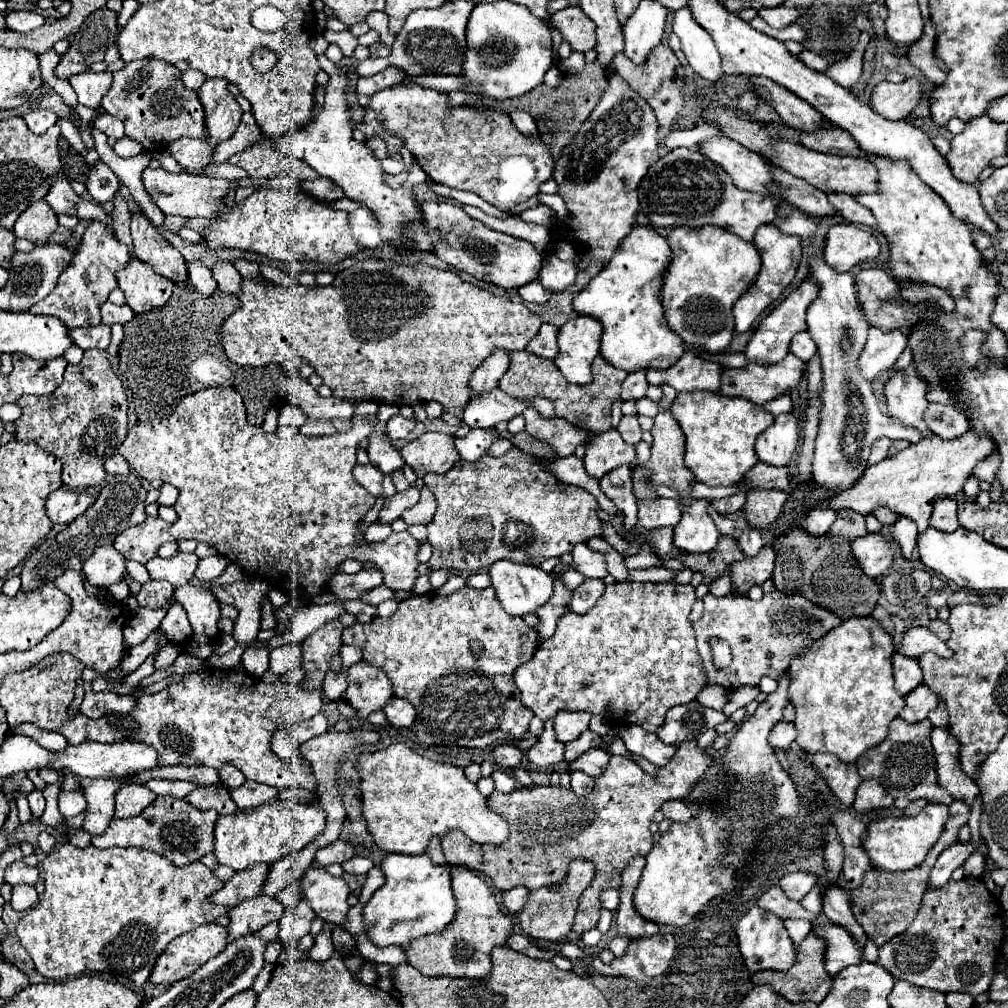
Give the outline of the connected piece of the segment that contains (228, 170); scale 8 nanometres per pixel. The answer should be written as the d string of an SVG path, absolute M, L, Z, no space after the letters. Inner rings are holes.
M228 162L210 164L204 170L204 176L218 176L218 178L224 178L224 180L242 180L242 178L248 178L248 174L242 168L236 168L232 164L228 164Z

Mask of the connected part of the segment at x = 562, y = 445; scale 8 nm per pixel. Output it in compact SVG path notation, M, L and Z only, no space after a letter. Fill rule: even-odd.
M526 410L526 432L544 444L548 444L555 454L555 458L562 458L574 454L577 446L584 444L588 432L572 426L564 418L544 420L536 410Z

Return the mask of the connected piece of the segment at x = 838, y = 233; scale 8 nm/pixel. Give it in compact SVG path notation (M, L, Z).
M838 224L828 230L826 246L824 246L824 262L834 268L836 272L850 272L856 264L860 264L866 258L876 258L880 250L880 244L876 236L868 230L860 230L854 224Z

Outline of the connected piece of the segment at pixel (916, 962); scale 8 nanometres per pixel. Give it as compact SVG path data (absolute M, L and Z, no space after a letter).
M982 878L948 880L946 886L928 888L922 906L906 932L880 948L880 966L896 980L912 982L938 992L966 992L978 996L988 990L1004 940L1004 910L986 890Z

